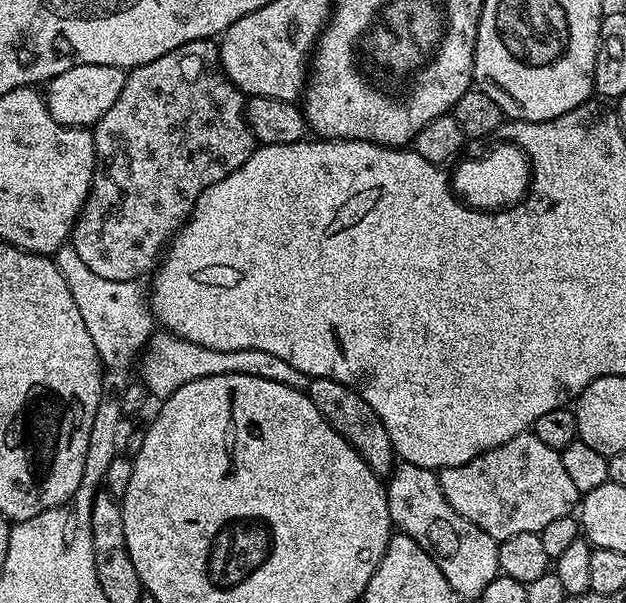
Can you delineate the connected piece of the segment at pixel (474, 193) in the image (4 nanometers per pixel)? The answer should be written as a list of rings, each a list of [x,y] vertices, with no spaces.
[[[497,142],[497,147],[485,149],[482,155],[470,157],[464,155],[459,160],[460,167],[453,166],[451,173],[456,178],[456,185],[466,193],[474,203],[486,205],[486,209],[512,207],[512,212],[519,210],[520,203],[528,203],[532,192],[537,188],[535,181],[535,164],[532,152],[520,143]]]

